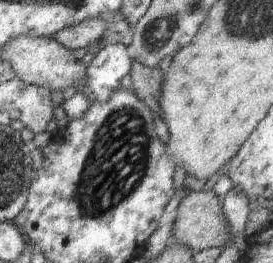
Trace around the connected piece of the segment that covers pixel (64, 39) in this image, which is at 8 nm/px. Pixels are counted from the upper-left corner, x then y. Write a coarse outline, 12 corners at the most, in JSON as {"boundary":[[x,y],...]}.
{"boundary":[[85,19],[53,38],[74,51],[103,38],[104,20]]}

